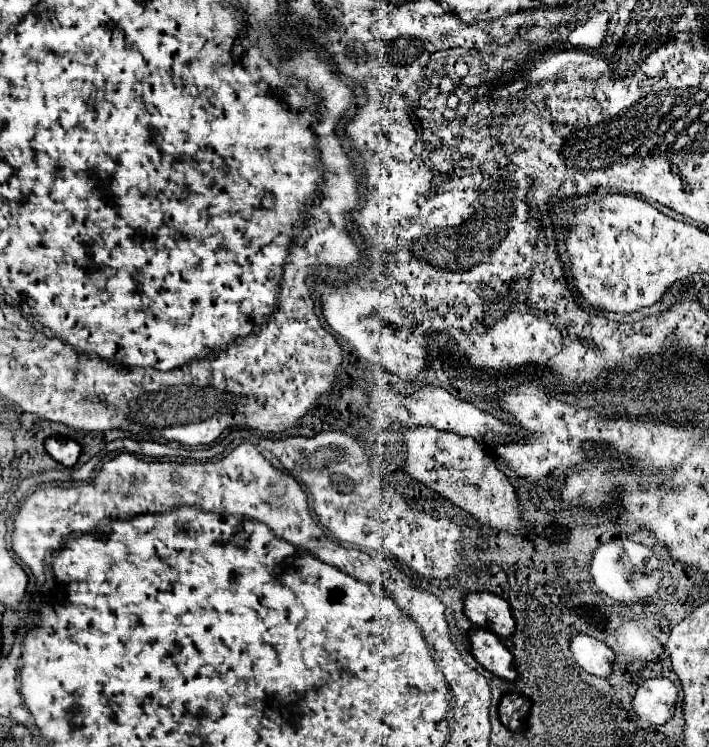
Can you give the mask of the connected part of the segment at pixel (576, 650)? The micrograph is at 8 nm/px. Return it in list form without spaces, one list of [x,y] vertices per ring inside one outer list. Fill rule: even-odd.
[[[577,634],[571,640],[571,652],[585,672],[601,678],[611,676],[611,668],[617,656],[605,642],[585,634]]]

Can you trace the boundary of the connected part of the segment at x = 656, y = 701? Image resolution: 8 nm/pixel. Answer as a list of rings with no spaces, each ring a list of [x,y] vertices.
[[[669,678],[645,680],[633,698],[635,712],[649,724],[661,726],[673,718],[677,688]]]

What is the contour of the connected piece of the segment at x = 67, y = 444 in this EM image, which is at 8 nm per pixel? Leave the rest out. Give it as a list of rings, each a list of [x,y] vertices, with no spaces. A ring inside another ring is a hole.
[[[51,436],[49,440],[45,440],[45,450],[53,460],[57,460],[59,464],[63,464],[67,468],[75,466],[75,462],[81,454],[81,448],[75,440],[65,440],[59,436]]]

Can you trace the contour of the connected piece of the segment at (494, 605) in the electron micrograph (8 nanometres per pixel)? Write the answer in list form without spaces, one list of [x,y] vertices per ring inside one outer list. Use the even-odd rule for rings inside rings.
[[[491,592],[469,594],[465,598],[465,614],[473,624],[501,638],[509,638],[515,632],[515,618],[509,604]]]

